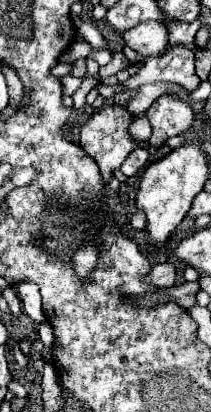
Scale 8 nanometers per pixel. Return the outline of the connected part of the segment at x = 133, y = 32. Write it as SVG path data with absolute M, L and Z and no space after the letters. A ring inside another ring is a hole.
M141 22L123 34L125 44L143 58L163 56L169 44L169 32L161 22Z

